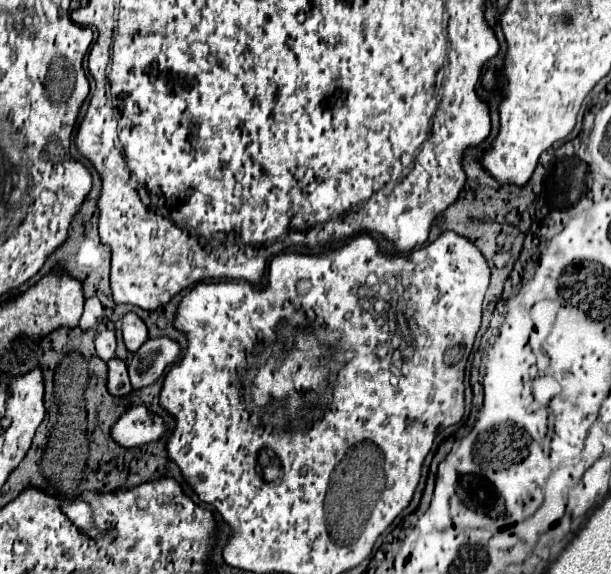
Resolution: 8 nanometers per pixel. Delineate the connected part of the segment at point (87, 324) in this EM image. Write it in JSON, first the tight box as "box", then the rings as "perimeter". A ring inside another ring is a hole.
{"box":[80,296,104,330],"perimeter":[[[96,296],[88,298],[86,304],[84,304],[84,314],[80,318],[80,326],[82,330],[88,330],[88,328],[96,328],[104,318],[104,310],[102,310],[102,304]]]}

